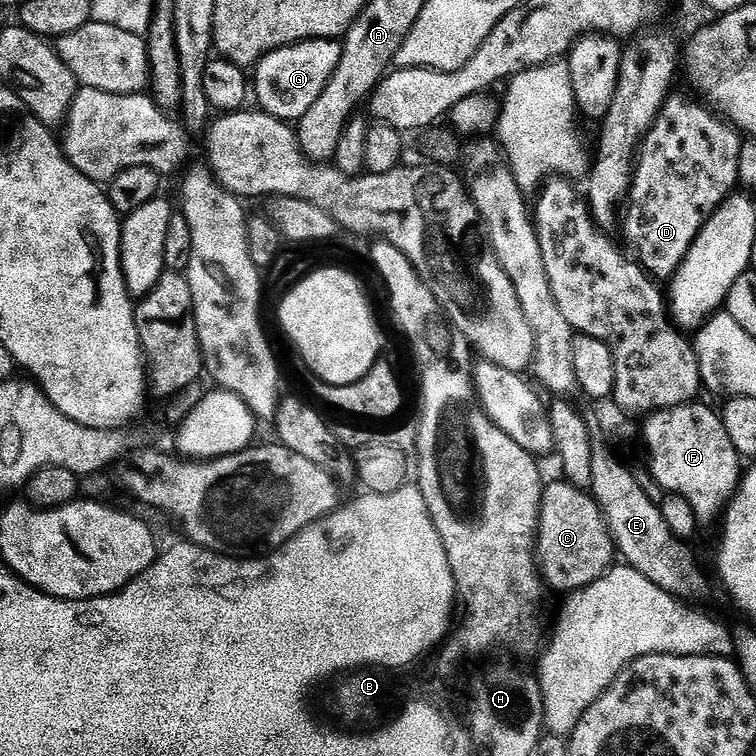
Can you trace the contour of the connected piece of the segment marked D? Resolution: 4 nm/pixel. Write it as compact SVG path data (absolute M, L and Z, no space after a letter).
M669 96L662 106L660 117L653 122L638 149L632 174L632 191L626 197L628 213L625 216L623 213L622 224L624 220L627 247L636 251L634 256L640 267L660 282L671 281L672 275L680 269L680 263L686 258L694 238L698 238L702 226L706 226L714 210L718 210L724 199L733 195L738 188L741 133L727 119L721 118L711 107L708 108L703 108L688 96Z

